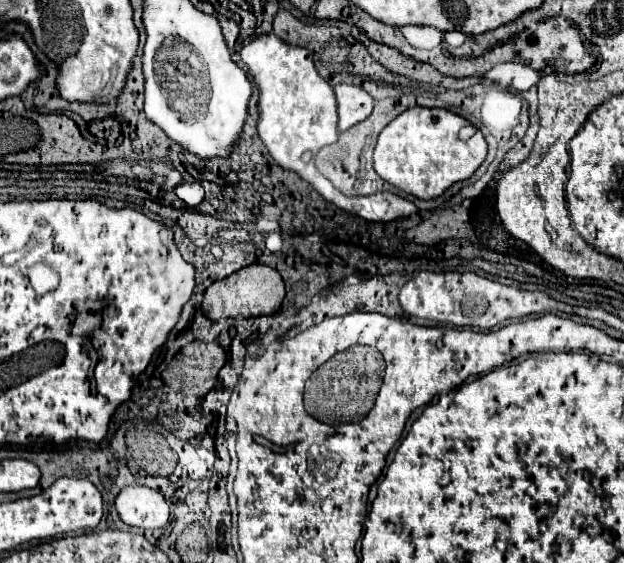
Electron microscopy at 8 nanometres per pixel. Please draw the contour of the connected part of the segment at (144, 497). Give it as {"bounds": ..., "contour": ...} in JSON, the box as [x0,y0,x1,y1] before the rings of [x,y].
{"bounds":[116,484,170,530],"contour":[[[130,484],[120,490],[116,496],[116,510],[122,522],[142,530],[164,528],[170,518],[164,496],[158,490],[140,484]]]}

